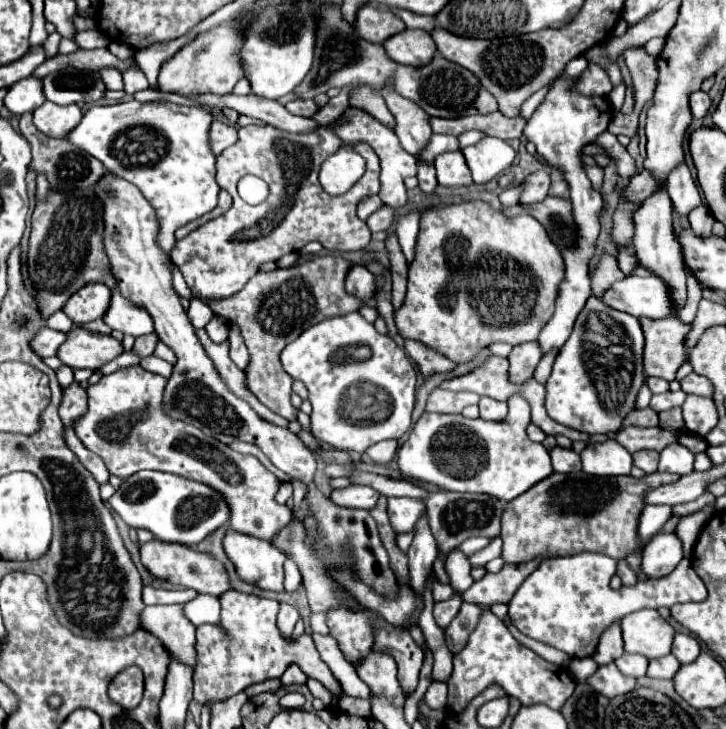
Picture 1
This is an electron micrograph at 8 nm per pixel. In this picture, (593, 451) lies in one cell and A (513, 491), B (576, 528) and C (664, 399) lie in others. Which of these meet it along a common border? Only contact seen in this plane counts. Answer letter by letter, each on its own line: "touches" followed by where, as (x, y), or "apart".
A: apart
B: touches (603, 476)
C: apart

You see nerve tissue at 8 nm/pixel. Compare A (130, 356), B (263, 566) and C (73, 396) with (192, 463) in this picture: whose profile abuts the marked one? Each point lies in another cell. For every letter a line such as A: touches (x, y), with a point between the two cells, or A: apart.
A: touches (120, 368)
B: touches (250, 535)
C: touches (85, 411)

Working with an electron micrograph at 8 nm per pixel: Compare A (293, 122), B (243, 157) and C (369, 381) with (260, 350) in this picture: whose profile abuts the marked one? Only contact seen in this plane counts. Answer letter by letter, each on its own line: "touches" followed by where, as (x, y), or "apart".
A: apart
B: touches (233, 293)
C: touches (301, 333)

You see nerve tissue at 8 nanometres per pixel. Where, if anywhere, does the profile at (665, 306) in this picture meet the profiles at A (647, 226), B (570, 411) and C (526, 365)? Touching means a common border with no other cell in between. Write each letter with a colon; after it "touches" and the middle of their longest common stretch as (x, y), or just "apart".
A: touches (670, 291)
B: touches (619, 310)
C: apart

